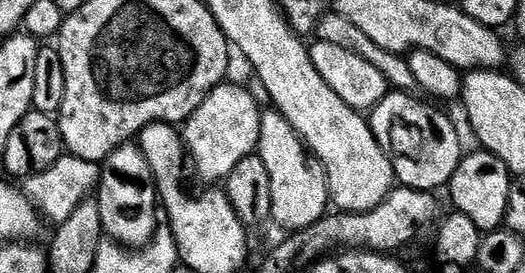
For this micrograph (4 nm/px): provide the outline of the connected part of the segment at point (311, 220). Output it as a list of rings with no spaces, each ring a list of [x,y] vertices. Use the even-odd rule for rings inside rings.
[[[269,108],[261,115],[261,131],[257,150],[263,164],[267,164],[267,176],[271,176],[271,218],[285,229],[285,232],[306,230],[320,218],[325,217],[331,206],[329,185],[325,182],[325,170],[319,159],[313,157],[298,136],[293,125],[275,108]]]

